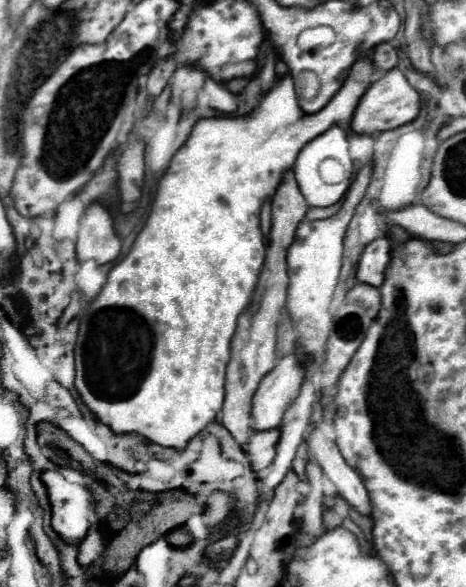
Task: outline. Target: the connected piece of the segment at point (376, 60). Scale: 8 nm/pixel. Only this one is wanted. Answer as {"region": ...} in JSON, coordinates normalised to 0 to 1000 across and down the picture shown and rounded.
{"region":[[[815,73],[798,90],[798,111],[807,121],[833,121],[845,118],[854,107],[850,83],[837,73]]]}

